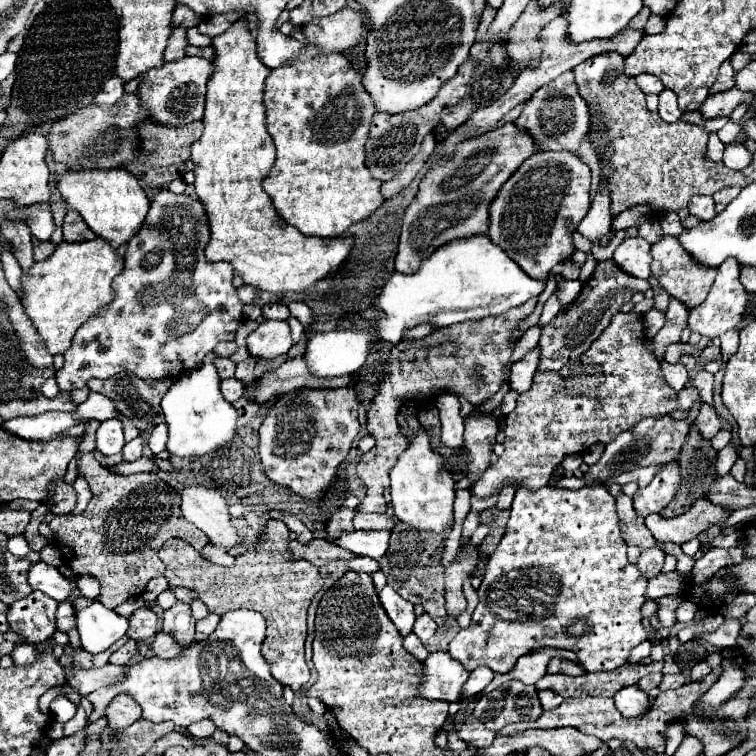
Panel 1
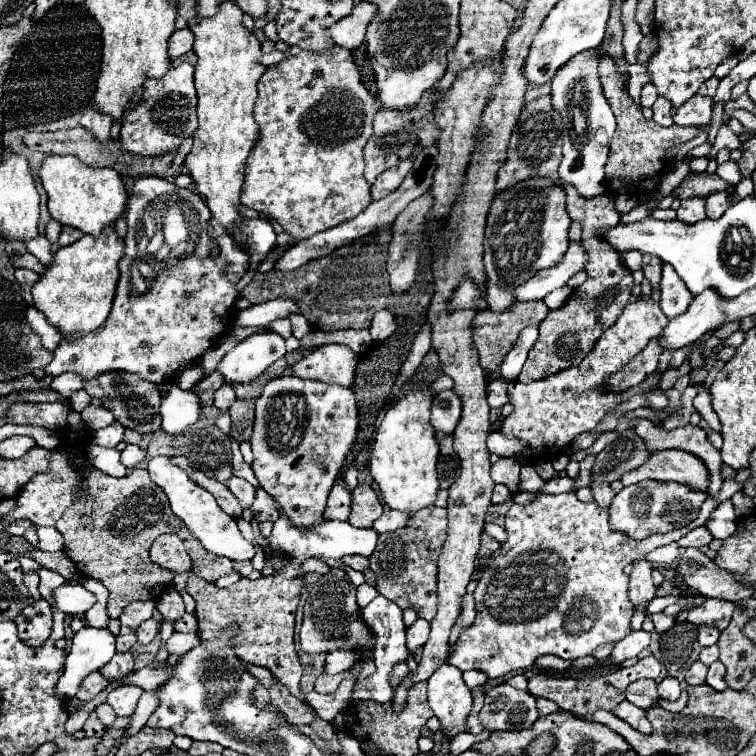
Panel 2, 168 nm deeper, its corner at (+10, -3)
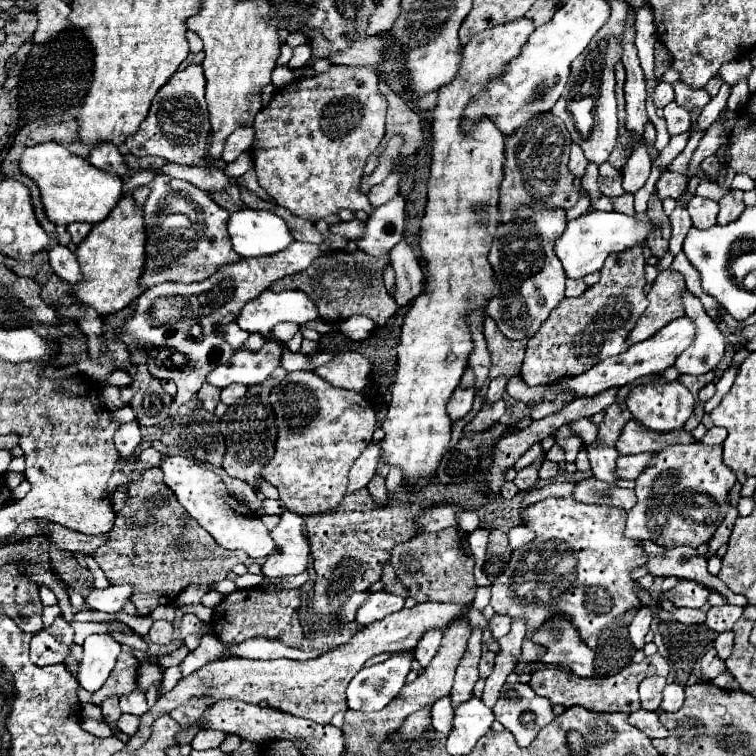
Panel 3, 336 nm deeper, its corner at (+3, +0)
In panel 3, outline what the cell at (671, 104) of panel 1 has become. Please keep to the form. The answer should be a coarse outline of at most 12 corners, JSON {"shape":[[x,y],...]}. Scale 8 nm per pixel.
{"shape":[[677,102],[663,108],[669,134],[691,128],[689,112]]}

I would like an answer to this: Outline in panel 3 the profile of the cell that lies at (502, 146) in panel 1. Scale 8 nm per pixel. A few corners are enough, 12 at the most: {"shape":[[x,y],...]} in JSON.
{"shape":[[403,240],[391,252],[393,300],[405,306],[423,290],[423,272]]}

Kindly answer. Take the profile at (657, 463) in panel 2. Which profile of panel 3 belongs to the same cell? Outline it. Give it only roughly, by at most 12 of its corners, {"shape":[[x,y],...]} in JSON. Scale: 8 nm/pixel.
{"shape":[[619,454],[617,478],[635,480],[653,454]]}

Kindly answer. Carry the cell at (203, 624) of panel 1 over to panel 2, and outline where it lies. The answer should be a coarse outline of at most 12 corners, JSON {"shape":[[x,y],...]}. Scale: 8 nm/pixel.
{"shape":[[174,631],[160,643],[168,655],[184,655],[200,643],[196,633]]}

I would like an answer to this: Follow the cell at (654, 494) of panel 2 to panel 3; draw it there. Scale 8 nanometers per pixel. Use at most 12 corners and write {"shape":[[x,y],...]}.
{"shape":[[667,446],[625,536],[697,548],[729,510],[721,446]]}

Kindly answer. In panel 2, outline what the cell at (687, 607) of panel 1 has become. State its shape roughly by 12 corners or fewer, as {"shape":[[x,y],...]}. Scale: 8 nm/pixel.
{"shape":[[706,599],[686,621],[726,629],[736,605]]}

